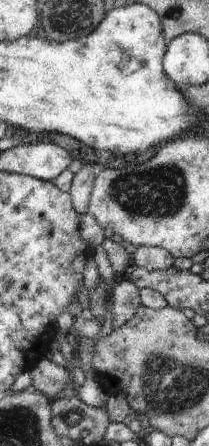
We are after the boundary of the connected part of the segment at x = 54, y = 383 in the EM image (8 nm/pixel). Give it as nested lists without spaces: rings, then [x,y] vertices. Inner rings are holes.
[[[42,356],[41,360],[33,365],[33,368],[29,371],[32,378],[32,387],[43,393],[51,401],[66,387],[71,387],[68,384],[70,370],[69,367],[60,367]]]

